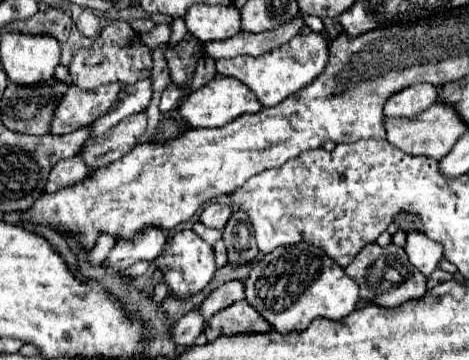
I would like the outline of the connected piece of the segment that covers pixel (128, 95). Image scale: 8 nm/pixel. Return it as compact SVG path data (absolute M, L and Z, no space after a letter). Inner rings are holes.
M145 79L145 81L137 81L133 87L125 87L121 91L121 97L117 101L117 105L103 115L101 119L97 119L91 127L89 127L89 139L93 137L101 137L105 135L109 129L113 129L123 117L129 117L133 113L143 111L143 107L149 105L153 97L153 81Z

